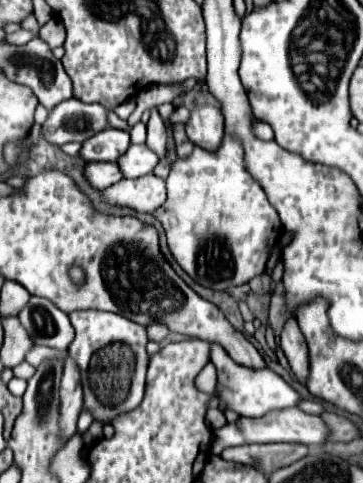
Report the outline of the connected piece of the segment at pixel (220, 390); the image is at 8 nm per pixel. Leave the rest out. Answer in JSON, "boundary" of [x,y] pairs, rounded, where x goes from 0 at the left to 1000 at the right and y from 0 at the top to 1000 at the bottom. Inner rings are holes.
{"boundary":[[[581,712],[581,749],[598,762],[598,799],[592,799],[592,820],[603,820],[631,849],[653,853],[658,861],[686,861],[686,865],[708,865],[725,861],[747,849],[769,849],[769,845],[802,845],[813,841],[829,820],[752,766],[741,762],[719,762],[719,766],[686,766],[653,749],[642,749],[631,741],[631,733],[620,733],[620,725],[598,712]]]}

